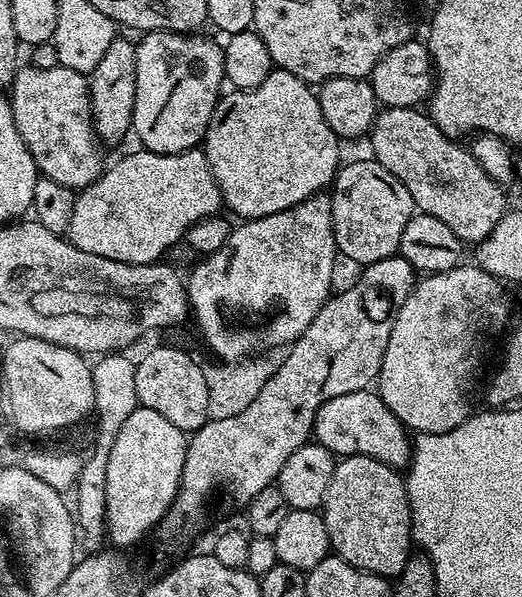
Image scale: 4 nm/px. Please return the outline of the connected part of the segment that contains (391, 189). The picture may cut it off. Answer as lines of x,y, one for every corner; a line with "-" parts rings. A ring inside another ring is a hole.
373,159
343,164
334,176
328,196
332,207
334,242
338,244
338,252
343,258
346,256
348,260
355,261
358,267
365,267
398,253
400,235
404,235
404,227
408,227
408,219
414,216
416,210
412,195
408,195
408,187
404,187
404,183
400,183
392,171
384,171
384,167

